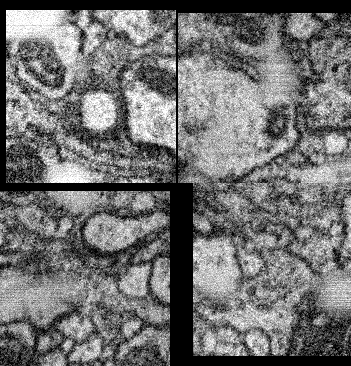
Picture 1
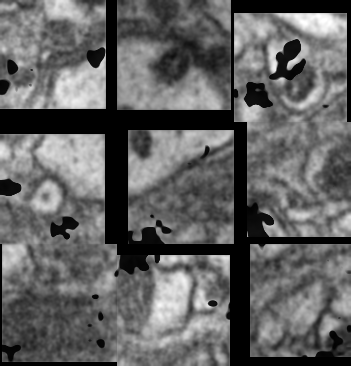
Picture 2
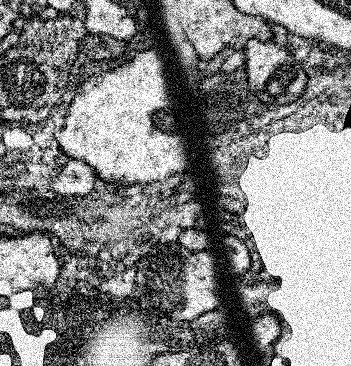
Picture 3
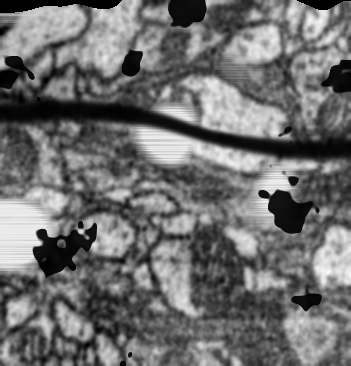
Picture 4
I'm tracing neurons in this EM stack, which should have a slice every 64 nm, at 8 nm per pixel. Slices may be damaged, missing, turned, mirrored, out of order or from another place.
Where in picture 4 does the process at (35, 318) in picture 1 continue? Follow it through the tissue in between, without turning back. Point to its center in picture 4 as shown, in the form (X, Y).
(74, 325)

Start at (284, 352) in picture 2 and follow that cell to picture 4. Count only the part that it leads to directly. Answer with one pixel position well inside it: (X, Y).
(68, 364)

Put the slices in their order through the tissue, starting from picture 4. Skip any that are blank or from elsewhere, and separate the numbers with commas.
4, 3, 2, 1

